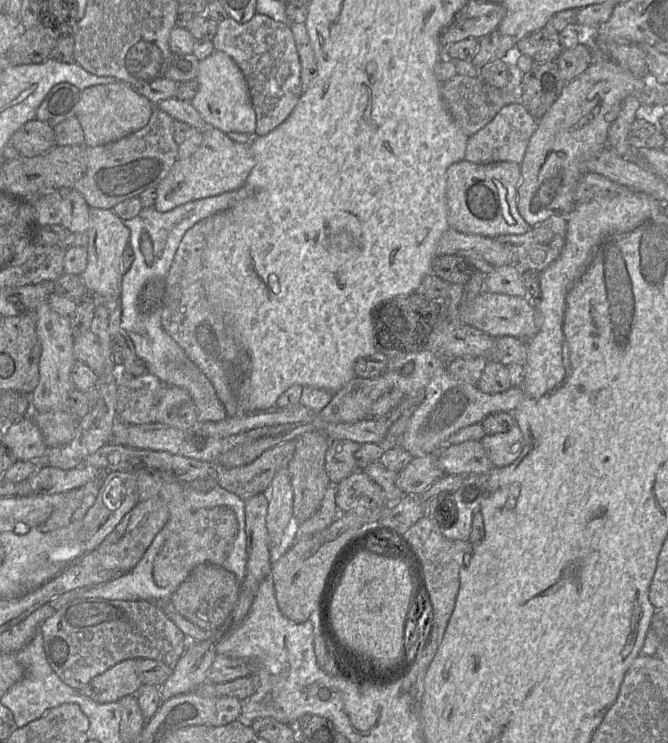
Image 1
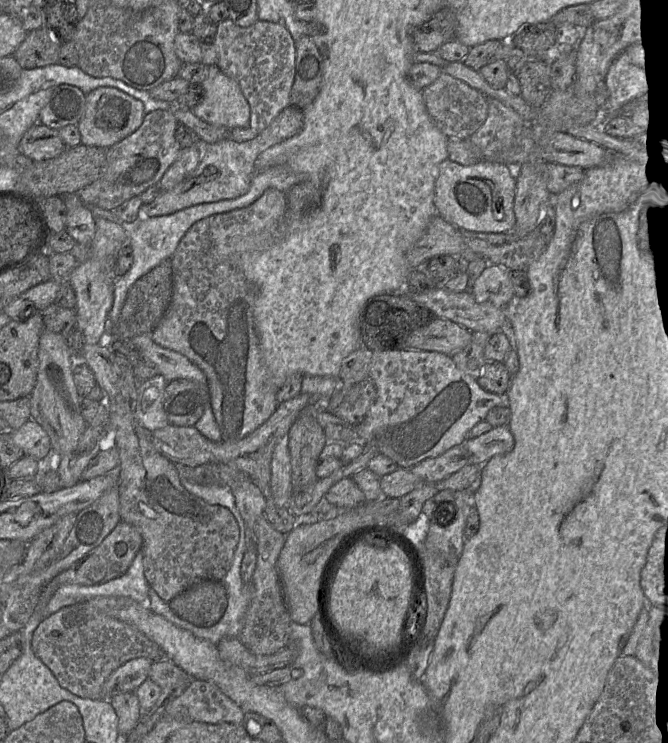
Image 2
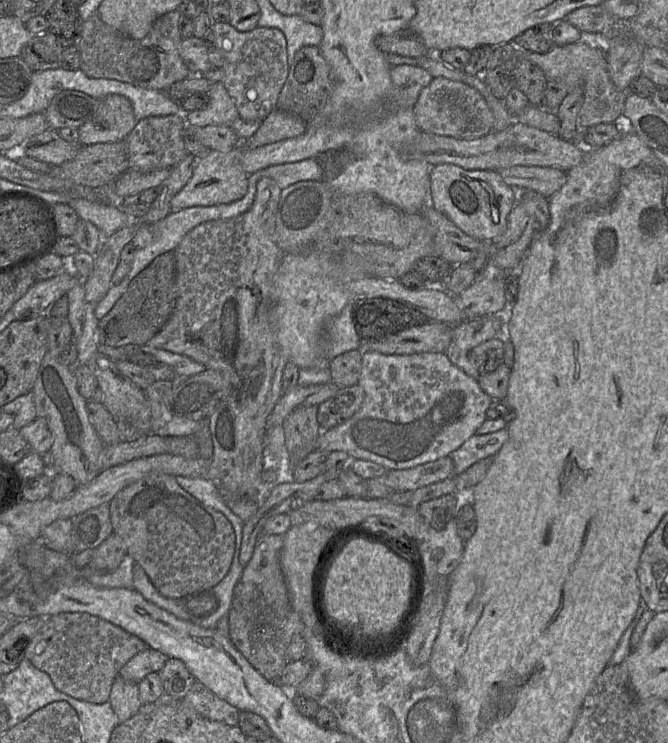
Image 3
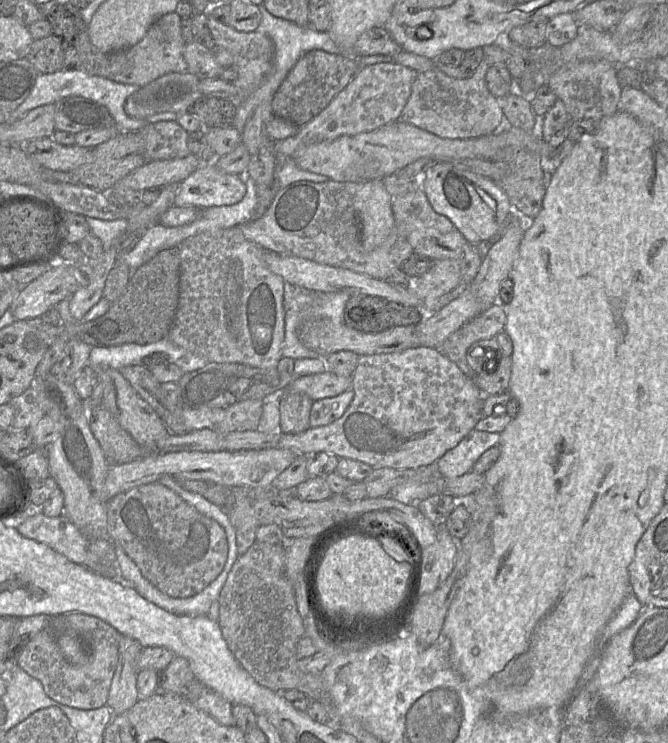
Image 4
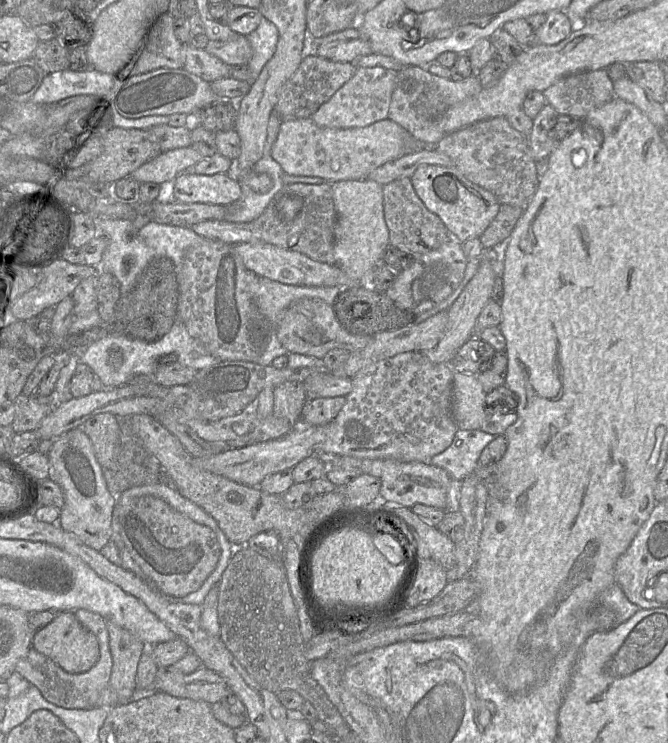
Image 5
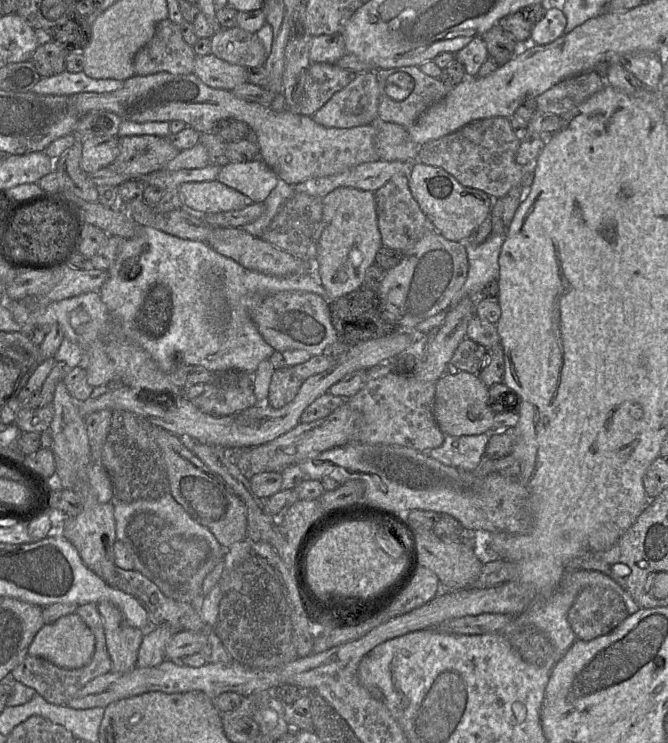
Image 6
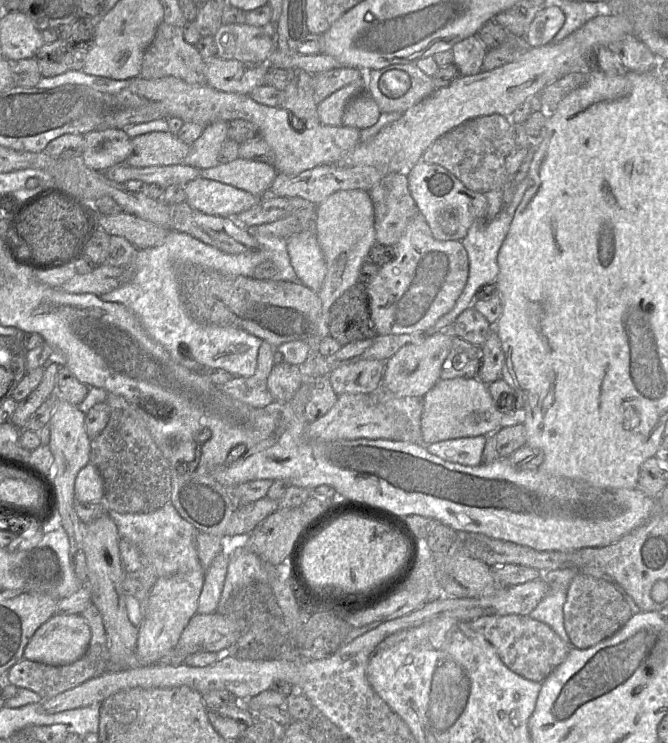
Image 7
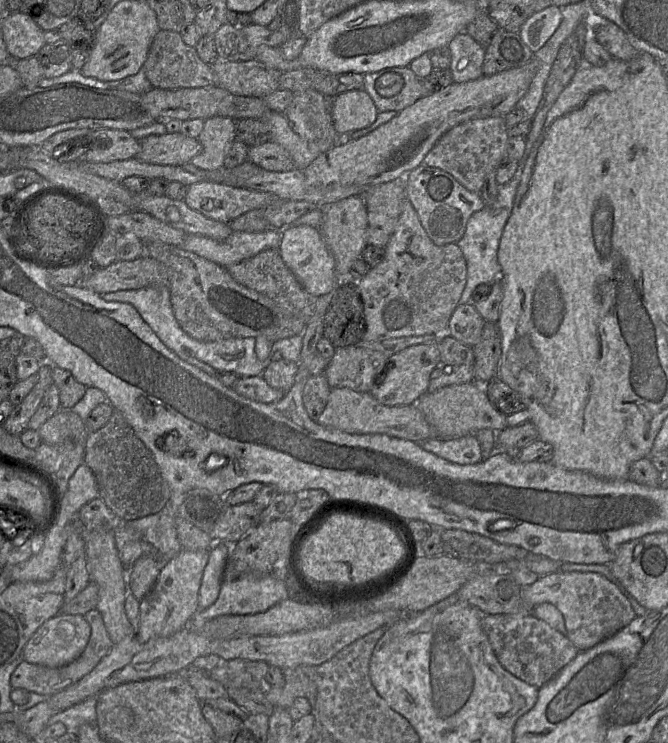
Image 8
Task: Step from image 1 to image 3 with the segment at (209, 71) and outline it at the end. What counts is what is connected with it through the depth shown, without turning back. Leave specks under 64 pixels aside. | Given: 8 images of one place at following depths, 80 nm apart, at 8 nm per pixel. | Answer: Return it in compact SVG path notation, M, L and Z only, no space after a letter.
M222 82L212 83L207 94L209 96L208 106L205 109L185 114L185 123L198 127L231 126L239 118L239 113L224 84Z

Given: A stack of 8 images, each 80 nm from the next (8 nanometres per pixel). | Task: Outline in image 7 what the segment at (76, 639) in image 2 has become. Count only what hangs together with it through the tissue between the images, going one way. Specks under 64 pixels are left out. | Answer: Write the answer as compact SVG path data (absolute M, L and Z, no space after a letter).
M93 603L80 615L88 623L91 630L89 646L81 658L64 666L51 666L40 662L21 659L8 669L9 683L18 688L27 688L37 693L42 697L42 700L47 700L106 672L110 662L110 655L102 616Z

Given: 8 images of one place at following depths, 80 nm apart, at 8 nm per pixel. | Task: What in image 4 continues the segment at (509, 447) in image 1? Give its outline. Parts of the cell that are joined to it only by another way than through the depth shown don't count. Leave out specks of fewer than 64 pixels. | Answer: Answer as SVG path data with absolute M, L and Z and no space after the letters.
M476 429L472 430L455 448L446 452L434 463L441 477L445 479L452 479L470 472L473 465L485 451L491 447L499 445L500 436L501 434L499 433L478 431Z

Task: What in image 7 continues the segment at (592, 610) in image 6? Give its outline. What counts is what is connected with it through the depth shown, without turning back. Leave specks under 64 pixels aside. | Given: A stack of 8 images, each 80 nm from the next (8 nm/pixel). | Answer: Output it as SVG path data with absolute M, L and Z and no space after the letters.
M578 574L571 581L564 604L564 624L570 647L589 648L614 635L632 616L628 603L612 584L584 574Z

